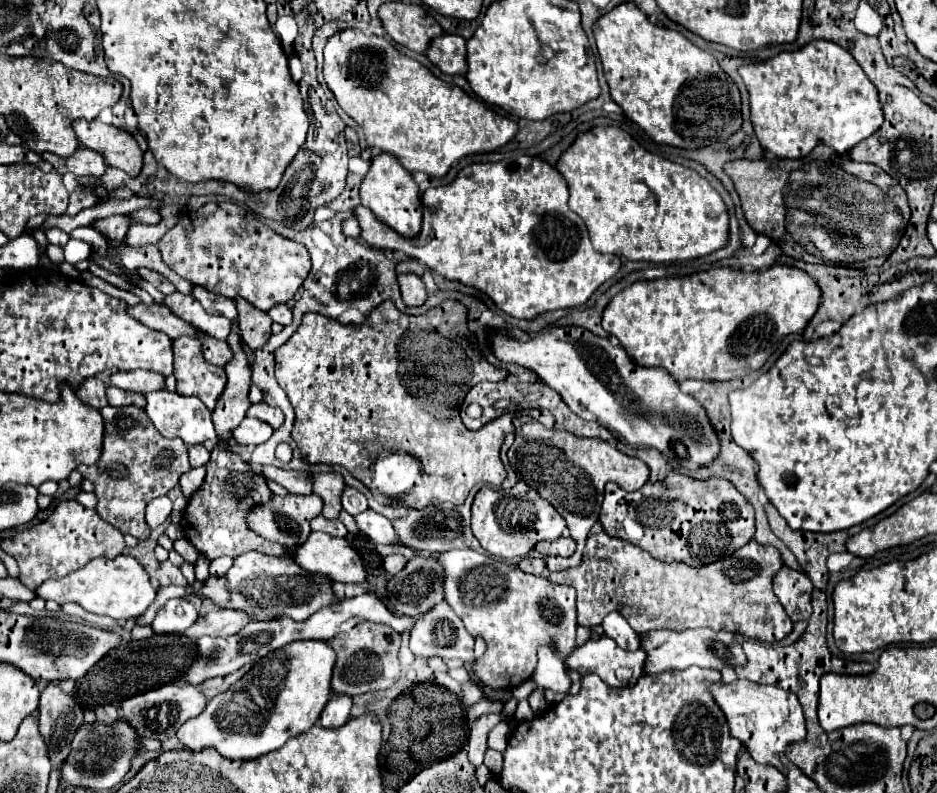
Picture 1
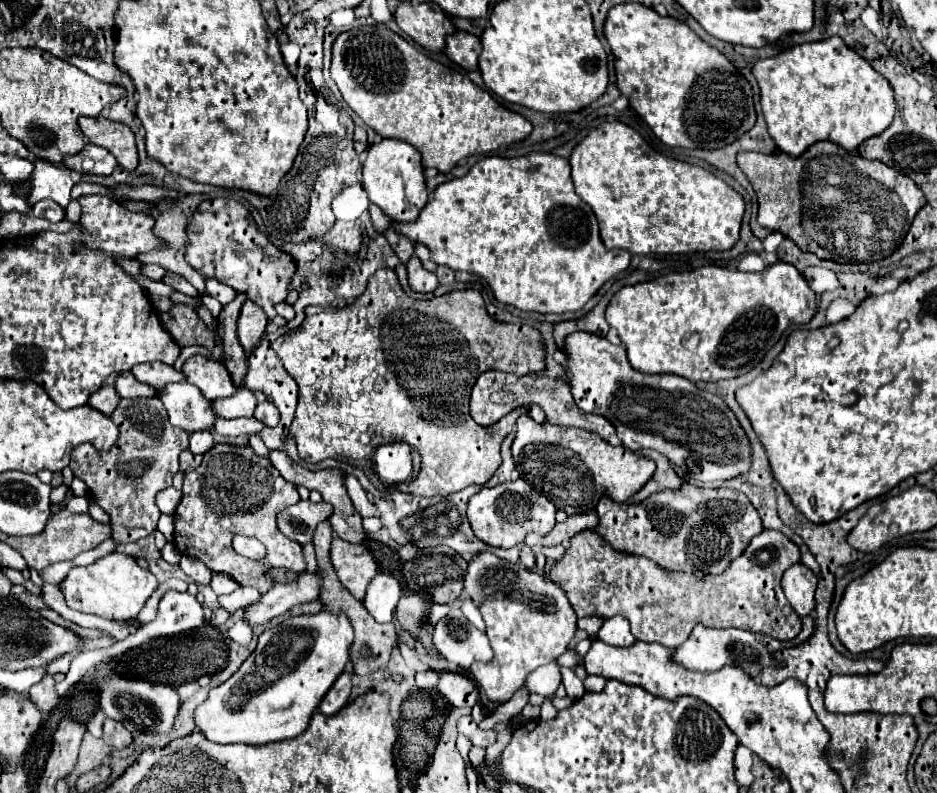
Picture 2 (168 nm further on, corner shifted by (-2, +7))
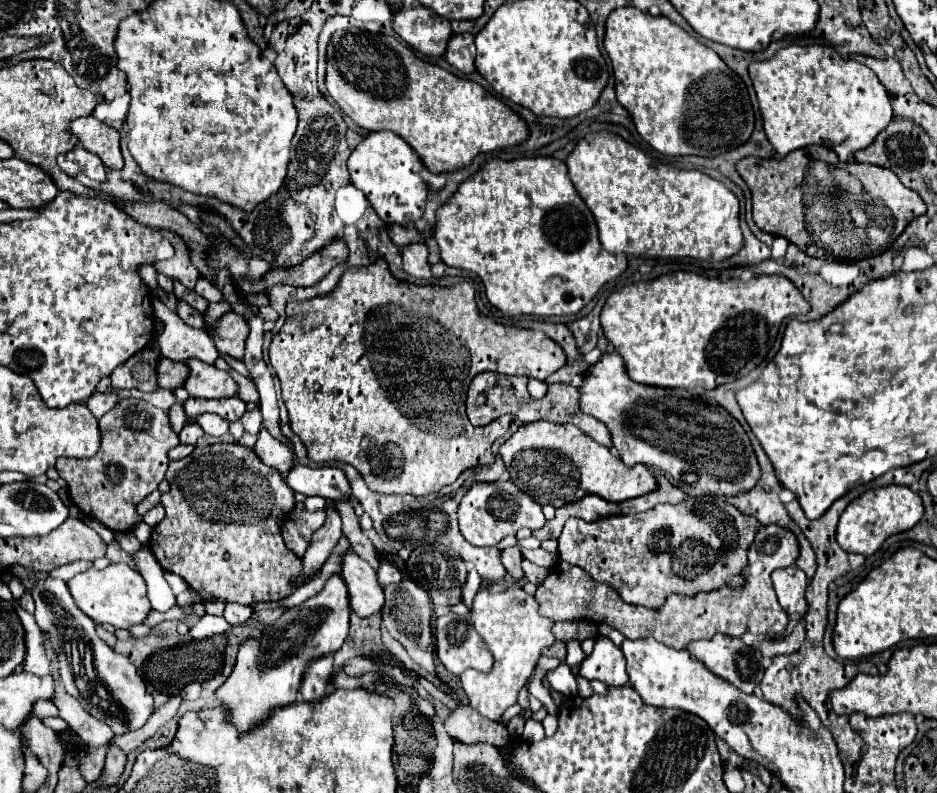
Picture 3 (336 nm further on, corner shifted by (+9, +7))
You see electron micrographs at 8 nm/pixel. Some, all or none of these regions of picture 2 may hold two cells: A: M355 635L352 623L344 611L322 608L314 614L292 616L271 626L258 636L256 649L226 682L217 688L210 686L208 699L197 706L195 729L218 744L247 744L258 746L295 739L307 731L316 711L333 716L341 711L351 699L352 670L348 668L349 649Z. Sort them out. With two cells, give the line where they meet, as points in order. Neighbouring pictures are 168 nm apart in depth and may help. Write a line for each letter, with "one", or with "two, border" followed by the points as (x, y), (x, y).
A: two, border (347, 668), (339, 674), (327, 690), (319, 702), (317, 710)

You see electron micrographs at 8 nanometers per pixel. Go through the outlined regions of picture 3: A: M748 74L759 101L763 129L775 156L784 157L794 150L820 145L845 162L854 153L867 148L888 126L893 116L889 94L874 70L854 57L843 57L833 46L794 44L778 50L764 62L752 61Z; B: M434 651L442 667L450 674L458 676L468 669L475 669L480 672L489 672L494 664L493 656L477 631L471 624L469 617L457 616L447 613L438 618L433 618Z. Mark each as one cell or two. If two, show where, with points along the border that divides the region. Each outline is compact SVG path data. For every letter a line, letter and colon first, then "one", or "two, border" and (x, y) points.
A: one
B: one

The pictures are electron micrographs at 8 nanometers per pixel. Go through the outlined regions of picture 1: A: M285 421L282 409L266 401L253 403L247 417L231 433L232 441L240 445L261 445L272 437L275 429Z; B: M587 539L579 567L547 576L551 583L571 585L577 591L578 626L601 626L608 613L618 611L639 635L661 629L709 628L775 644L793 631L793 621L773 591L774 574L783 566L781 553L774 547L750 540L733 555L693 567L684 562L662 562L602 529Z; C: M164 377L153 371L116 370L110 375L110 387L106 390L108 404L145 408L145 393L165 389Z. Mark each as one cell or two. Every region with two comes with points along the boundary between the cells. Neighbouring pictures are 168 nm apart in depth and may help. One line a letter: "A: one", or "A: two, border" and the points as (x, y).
A: two, border (247, 416), (265, 421), (274, 429)
B: one
C: two, border (110, 386), (118, 386), (124, 390), (144, 394)

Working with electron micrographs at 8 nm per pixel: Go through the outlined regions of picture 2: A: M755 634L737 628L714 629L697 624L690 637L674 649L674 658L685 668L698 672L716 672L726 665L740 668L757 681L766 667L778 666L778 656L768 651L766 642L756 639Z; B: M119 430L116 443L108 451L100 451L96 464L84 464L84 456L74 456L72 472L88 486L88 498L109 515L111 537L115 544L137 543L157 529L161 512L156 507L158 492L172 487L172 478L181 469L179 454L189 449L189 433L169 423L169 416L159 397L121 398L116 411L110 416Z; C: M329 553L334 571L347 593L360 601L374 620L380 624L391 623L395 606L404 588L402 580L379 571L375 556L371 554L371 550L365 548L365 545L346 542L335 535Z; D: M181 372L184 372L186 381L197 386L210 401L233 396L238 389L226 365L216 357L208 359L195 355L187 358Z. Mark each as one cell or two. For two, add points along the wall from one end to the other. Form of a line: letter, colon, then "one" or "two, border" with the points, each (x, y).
A: one
B: one
C: two, border (379, 571), (369, 582), (361, 602)
D: one

